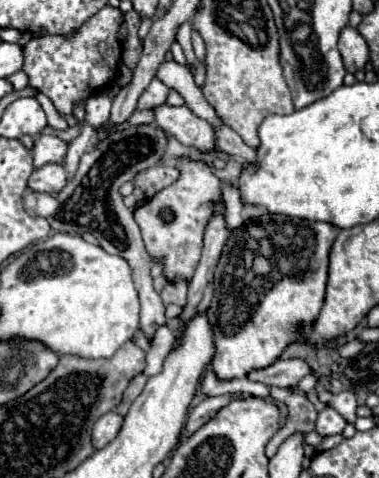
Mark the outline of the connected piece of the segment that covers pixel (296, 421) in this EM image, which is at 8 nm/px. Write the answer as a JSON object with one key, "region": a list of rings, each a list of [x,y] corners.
{"region":[[[270,388],[270,396],[274,396],[274,400],[280,400],[288,406],[288,420],[282,426],[282,430],[278,430],[274,434],[274,438],[266,444],[266,456],[272,458],[278,450],[278,446],[294,432],[312,432],[314,430],[314,420],[316,420],[316,410],[310,404],[310,400],[294,390],[286,390],[286,388]]]}

